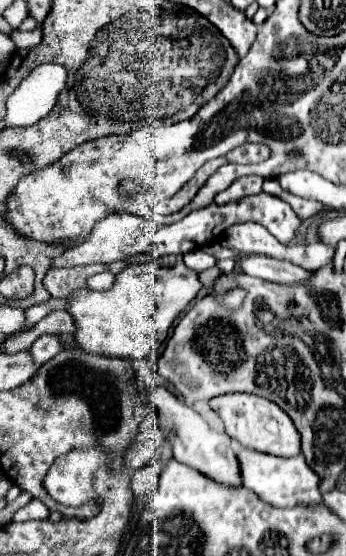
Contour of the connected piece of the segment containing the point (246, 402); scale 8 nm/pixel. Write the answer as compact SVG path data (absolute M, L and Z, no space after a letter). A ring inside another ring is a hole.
M222 394L208 400L208 406L218 414L224 422L226 434L240 442L244 448L252 448L258 452L268 452L274 456L296 456L300 452L300 434L296 432L292 420L270 400L264 400L254 394Z

